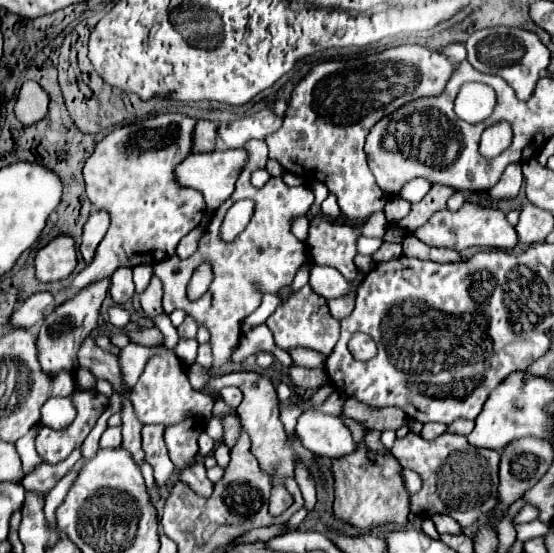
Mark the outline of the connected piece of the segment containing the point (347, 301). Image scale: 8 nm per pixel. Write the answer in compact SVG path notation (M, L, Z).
M350 284L350 294L348 294L348 296L336 298L336 300L328 300L330 314L332 314L336 320L342 320L342 318L346 318L346 316L352 314L352 310L354 310L354 294L356 294L356 288L358 288L358 284Z

